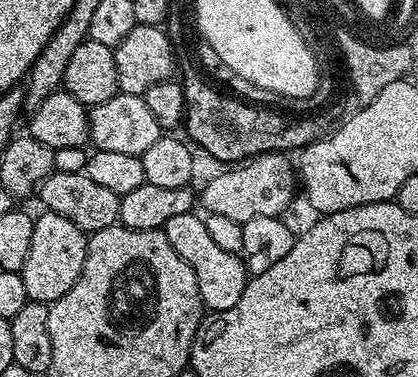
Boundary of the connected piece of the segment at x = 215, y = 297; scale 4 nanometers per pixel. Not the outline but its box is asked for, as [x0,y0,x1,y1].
[163,213,249,311]

